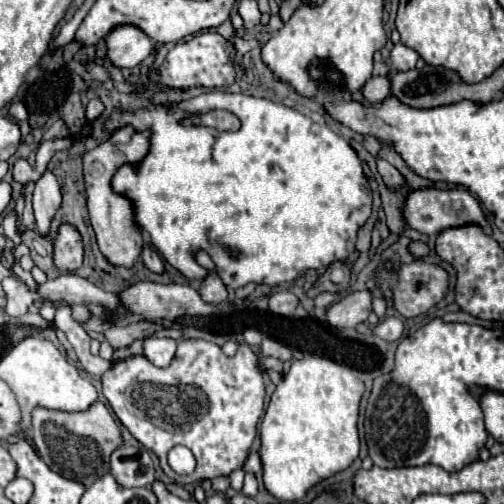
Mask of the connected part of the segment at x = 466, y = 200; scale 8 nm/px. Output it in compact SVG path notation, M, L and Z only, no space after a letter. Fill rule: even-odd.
M422 189L422 191L412 191L406 197L406 207L404 207L404 217L408 225L424 235L432 233L442 233L444 229L450 227L466 227L466 225L480 225L488 235L492 235L490 223L486 221L478 201L474 195L462 189L452 189L452 191L438 191L438 189Z

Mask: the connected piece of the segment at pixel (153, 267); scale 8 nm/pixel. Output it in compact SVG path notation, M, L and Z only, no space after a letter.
M144 245L144 249L142 249L142 261L144 261L144 265L150 269L150 271L156 271L156 273L162 273L164 271L164 263L162 263L162 257L160 257L160 253L156 251L156 249L150 249L148 245Z

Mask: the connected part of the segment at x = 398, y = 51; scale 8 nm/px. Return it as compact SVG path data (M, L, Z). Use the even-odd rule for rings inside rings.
M396 43L388 57L388 65L392 71L408 71L416 67L416 61L418 61L418 53L402 43Z

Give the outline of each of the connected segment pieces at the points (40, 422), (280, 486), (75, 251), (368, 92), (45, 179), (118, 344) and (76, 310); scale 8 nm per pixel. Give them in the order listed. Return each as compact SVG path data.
M100 401L82 413L36 409L32 413L32 443L52 471L86 487L110 473L110 455L124 445L116 421Z
M305 353L302 359L292 361L290 369L282 375L276 385L268 411L260 425L260 455L264 469L266 489L280 501L296 501L306 495L306 491L324 477L330 477L346 467L358 457L358 407L364 395L364 383L344 365L338 365L332 359Z
M60 223L54 239L54 265L64 273L74 273L82 267L84 243L78 229L70 223Z
M380 75L380 77L372 77L366 81L364 85L364 99L370 103L370 105L376 105L380 103L384 97L388 97L392 89L392 81L388 75Z
M46 169L40 179L34 183L34 215L36 215L36 229L46 235L50 229L50 221L62 203L60 185L56 175Z
M138 321L138 323L130 323L130 325L112 325L104 335L114 349L126 349L136 339L150 337L160 329L164 329L164 327L156 325L156 323L150 323L150 321Z
M80 303L72 305L72 319L74 321L86 323L86 321L90 321L90 317L92 317L92 313L90 313L90 309L86 305L80 305Z

